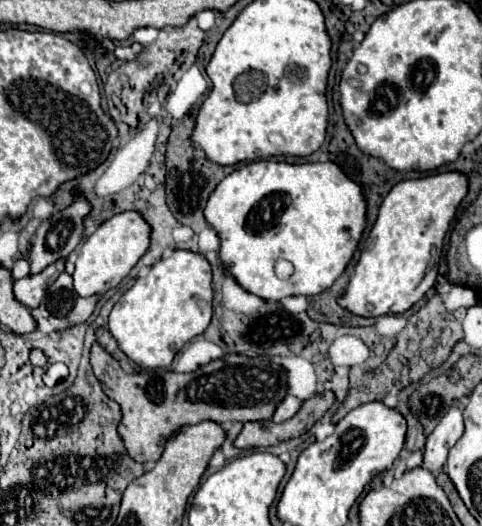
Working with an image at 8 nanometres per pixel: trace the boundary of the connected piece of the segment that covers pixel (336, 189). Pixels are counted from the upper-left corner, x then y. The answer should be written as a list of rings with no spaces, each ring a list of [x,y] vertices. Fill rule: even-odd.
[[[254,161],[250,165],[244,165],[242,169],[232,171],[222,183],[216,185],[212,195],[208,197],[208,203],[206,203],[206,209],[204,209],[204,219],[208,221],[208,225],[220,237],[220,261],[224,265],[228,265],[226,273],[230,273],[236,279],[236,283],[242,289],[246,289],[248,293],[254,293],[264,301],[280,301],[280,299],[290,297],[290,295],[318,295],[318,293],[326,291],[344,273],[348,261],[352,259],[352,255],[356,251],[356,245],[362,237],[362,231],[366,227],[366,199],[362,195],[360,185],[356,185],[352,179],[348,179],[336,163],[328,161],[328,163],[302,163],[302,165],[294,163],[294,165],[290,165],[290,163],[278,163],[278,161]],[[276,259],[288,259],[294,265],[294,277],[292,279],[282,281],[274,275]]]

